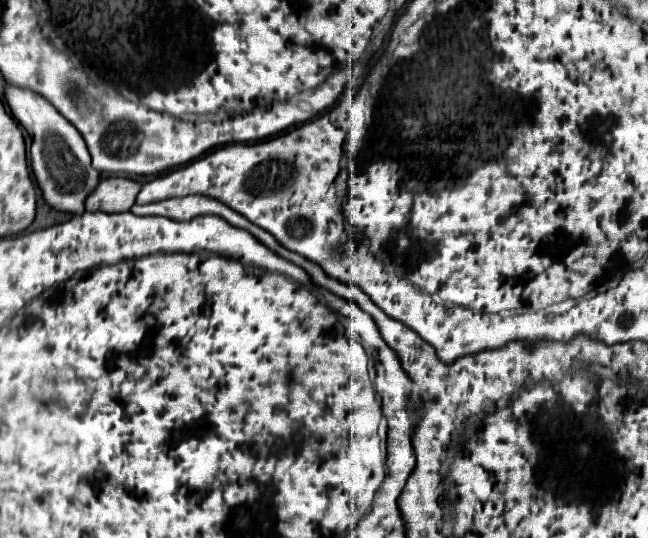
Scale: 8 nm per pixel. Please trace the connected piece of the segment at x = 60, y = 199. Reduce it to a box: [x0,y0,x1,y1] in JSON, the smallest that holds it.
[5,84,99,214]

